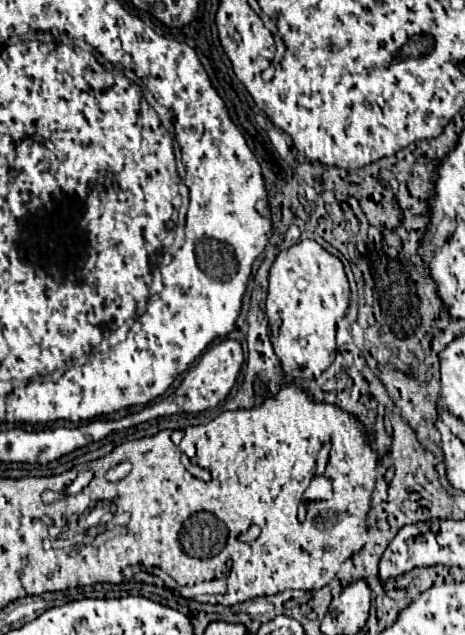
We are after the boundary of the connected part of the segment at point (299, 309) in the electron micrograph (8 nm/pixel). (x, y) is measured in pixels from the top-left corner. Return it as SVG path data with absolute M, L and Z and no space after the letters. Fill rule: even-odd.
M299 241L287 251L281 251L271 267L269 273L269 295L267 295L267 315L271 317L271 323L277 319L281 321L279 335L271 337L275 355L279 357L283 371L293 377L319 377L333 363L335 359L335 329L337 319L347 313L349 307L349 283L343 269L343 263L325 251L315 241Z

